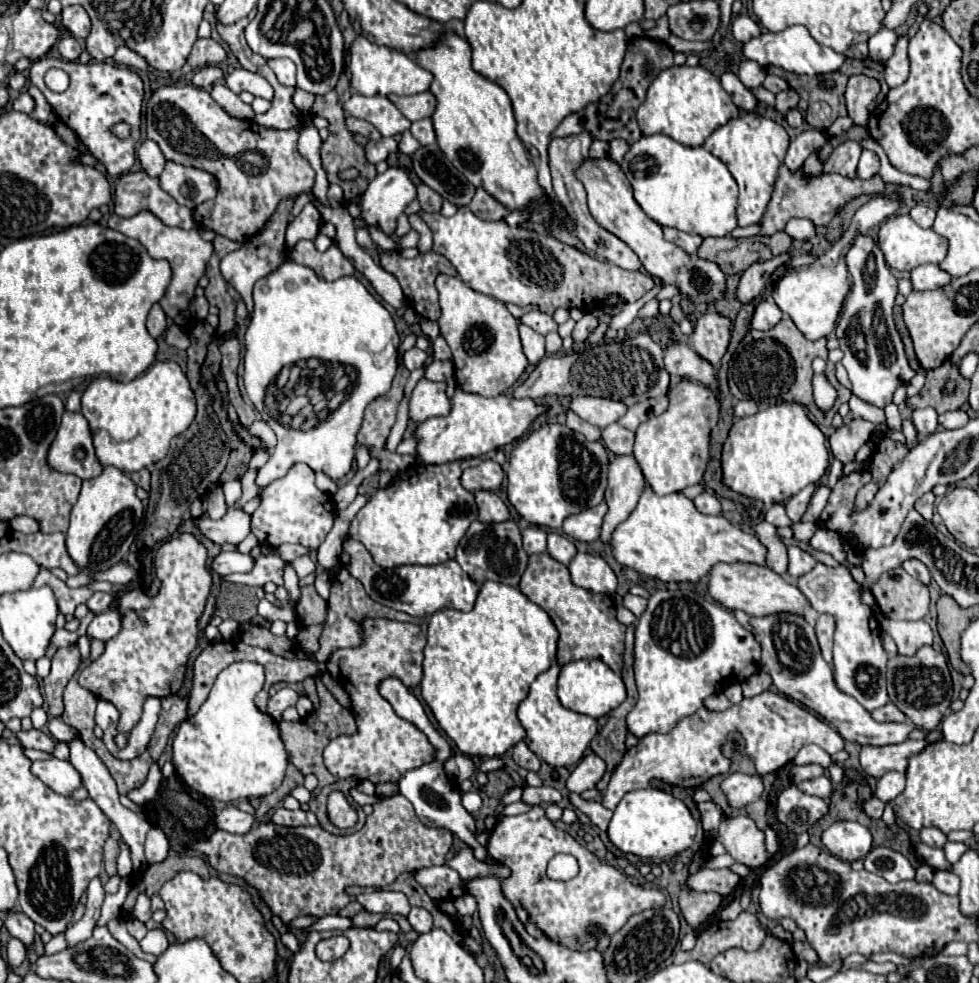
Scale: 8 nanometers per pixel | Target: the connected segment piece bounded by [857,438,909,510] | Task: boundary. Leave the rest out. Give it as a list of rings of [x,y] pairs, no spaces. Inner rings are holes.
[[[887,438],[879,440],[877,450],[873,450],[873,456],[871,456],[871,482],[859,492],[857,510],[865,508],[865,504],[869,504],[869,500],[879,490],[879,486],[885,484],[885,480],[891,474],[893,466],[908,452],[907,446],[901,444],[901,442],[894,442],[893,440],[887,440]]]

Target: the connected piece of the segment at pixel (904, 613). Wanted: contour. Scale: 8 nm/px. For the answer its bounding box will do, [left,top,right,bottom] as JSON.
[871,568,929,620]

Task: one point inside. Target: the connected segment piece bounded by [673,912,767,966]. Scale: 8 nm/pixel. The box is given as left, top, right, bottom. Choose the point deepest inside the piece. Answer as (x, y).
(744, 932)

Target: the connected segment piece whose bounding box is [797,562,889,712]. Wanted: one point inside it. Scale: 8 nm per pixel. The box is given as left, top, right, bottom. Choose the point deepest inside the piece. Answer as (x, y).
(859, 658)

